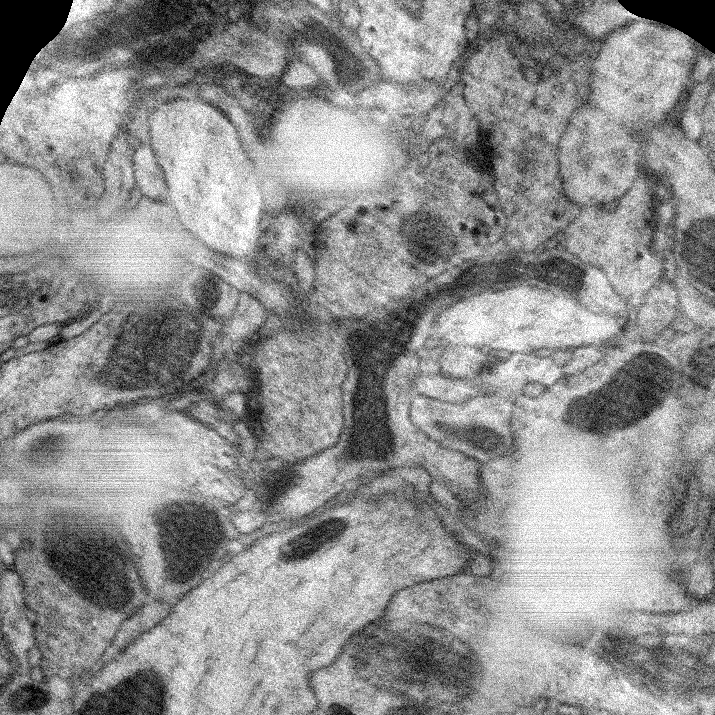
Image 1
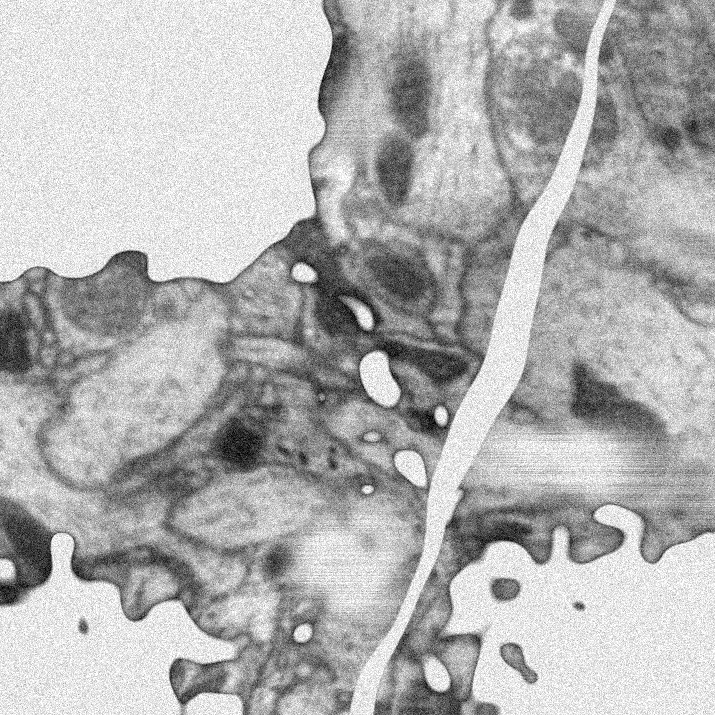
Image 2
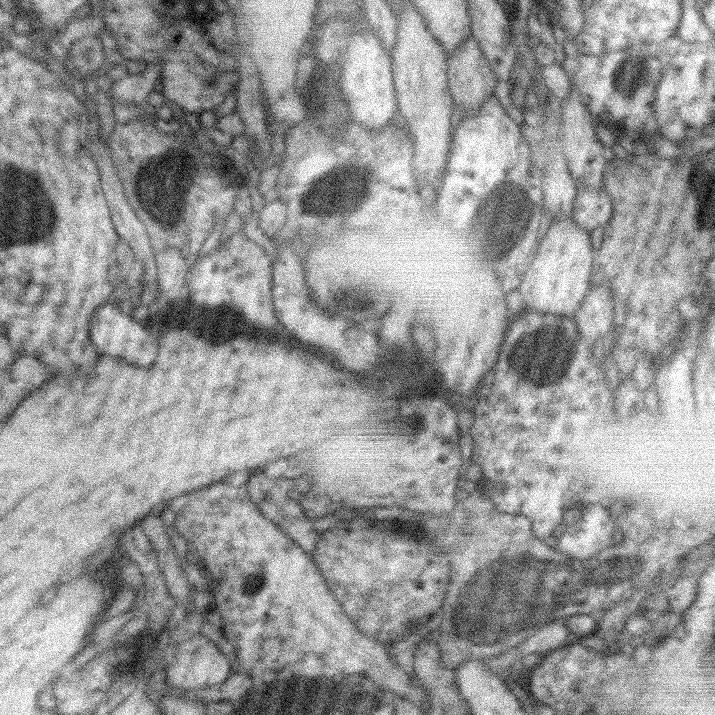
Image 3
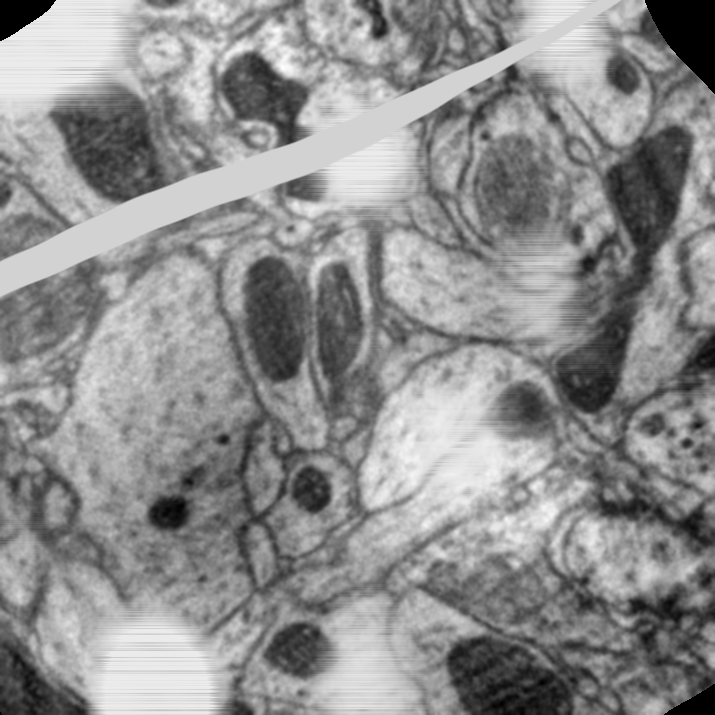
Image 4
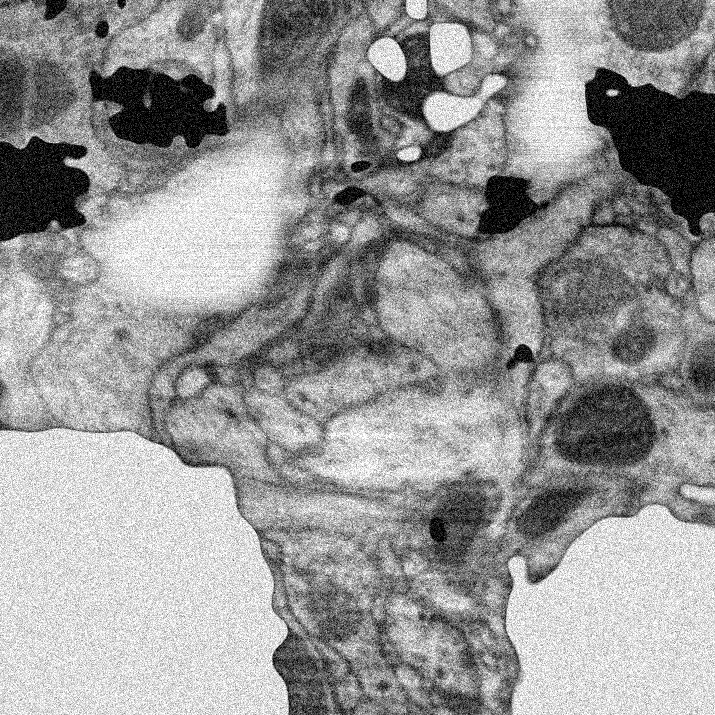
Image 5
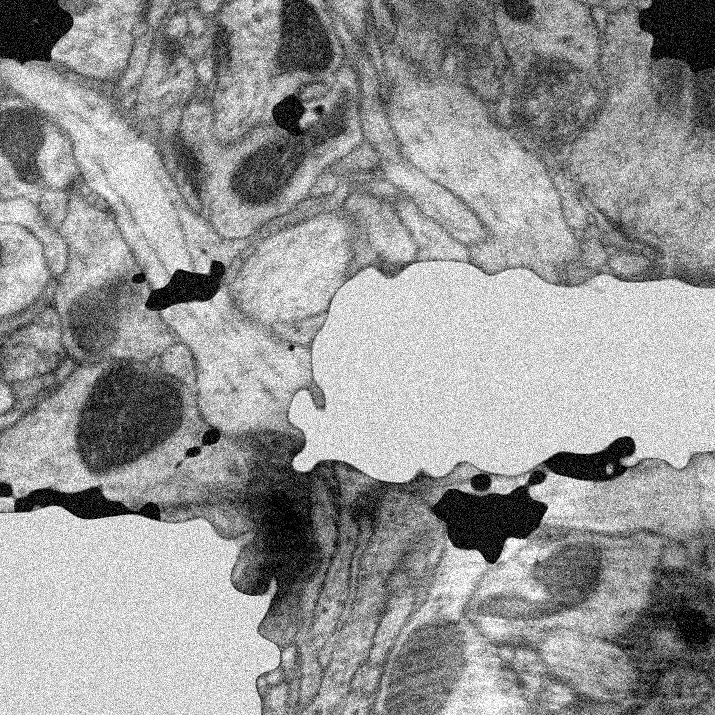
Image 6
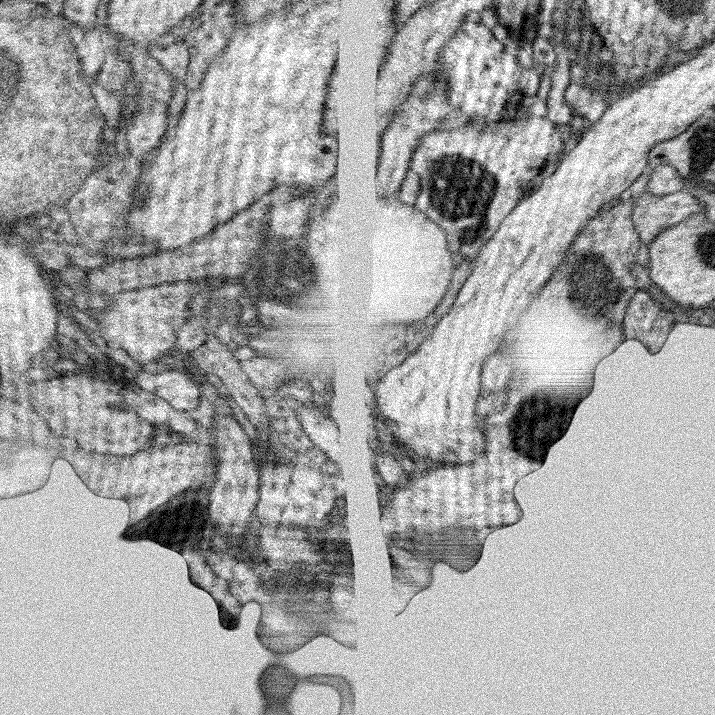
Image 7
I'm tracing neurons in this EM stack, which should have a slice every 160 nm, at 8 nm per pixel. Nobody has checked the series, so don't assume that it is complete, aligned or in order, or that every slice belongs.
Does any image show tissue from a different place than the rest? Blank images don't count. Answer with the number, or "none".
3

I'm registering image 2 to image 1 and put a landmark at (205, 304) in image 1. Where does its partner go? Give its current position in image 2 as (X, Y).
(168, 303)

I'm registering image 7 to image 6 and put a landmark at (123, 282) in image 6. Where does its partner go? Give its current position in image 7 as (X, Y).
(581, 273)

